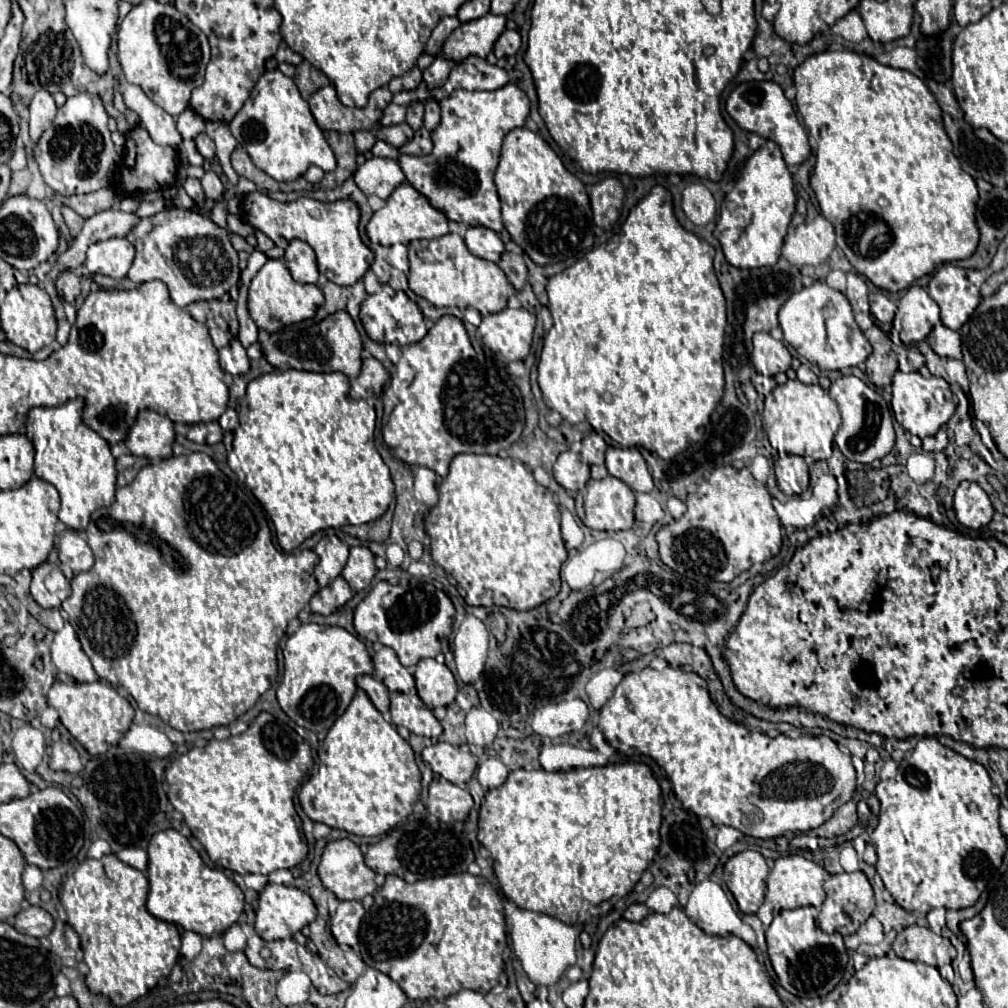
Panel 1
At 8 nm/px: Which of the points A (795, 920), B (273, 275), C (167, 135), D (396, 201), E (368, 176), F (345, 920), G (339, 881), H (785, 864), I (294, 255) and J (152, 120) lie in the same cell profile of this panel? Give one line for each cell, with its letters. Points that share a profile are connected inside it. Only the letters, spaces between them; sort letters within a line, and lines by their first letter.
A
B
C J
D
E
F
G
H
I

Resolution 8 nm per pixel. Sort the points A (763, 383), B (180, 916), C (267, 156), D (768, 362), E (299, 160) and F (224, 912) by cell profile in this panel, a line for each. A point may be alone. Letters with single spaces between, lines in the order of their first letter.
A
B F
C E
D

